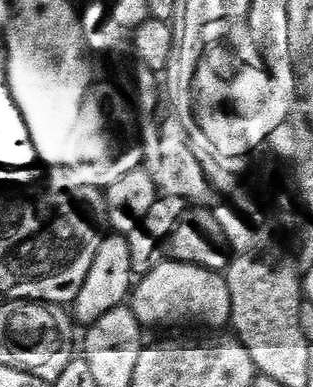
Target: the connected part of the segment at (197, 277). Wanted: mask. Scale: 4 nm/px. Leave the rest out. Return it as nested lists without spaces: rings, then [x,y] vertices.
[[[169,260],[141,273],[128,297],[128,306],[143,329],[170,328],[173,324],[203,324],[226,328],[230,323],[230,299],[221,271]]]

